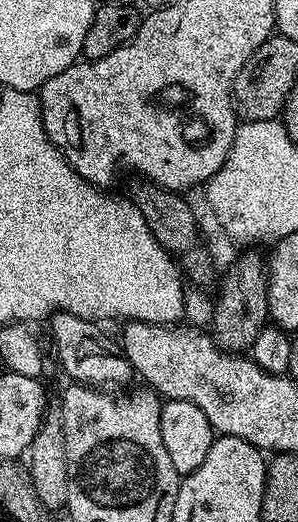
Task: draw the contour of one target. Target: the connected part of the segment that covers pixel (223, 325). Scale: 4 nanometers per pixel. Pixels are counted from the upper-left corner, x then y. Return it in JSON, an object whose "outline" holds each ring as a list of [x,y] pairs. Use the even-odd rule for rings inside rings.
{"outline":[[[245,251],[241,258],[230,267],[221,281],[221,294],[213,309],[213,329],[211,336],[220,349],[226,353],[244,354],[252,350],[255,335],[263,331],[270,320],[269,316],[269,279],[267,265],[260,252]]]}

